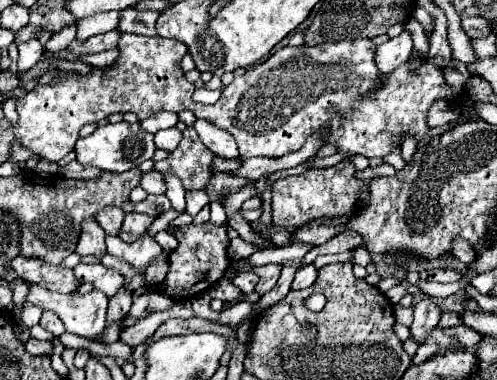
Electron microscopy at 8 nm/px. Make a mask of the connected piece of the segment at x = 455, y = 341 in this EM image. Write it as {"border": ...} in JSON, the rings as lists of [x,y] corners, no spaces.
{"border":[[[464,324],[452,326],[452,328],[432,328],[432,332],[428,334],[428,340],[424,340],[424,344],[418,346],[416,354],[412,356],[414,364],[422,364],[426,358],[432,356],[432,352],[440,352],[440,350],[448,350],[448,348],[464,348],[464,346],[476,346],[480,344],[480,334]]]}

